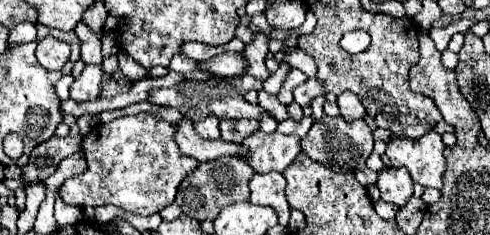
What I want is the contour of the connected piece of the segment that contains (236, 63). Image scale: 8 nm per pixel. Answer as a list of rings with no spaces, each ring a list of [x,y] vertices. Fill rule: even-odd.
[[[223,52],[215,58],[209,58],[205,62],[199,62],[197,66],[203,72],[209,72],[211,76],[217,78],[237,78],[243,76],[247,70],[247,60],[241,52]]]

